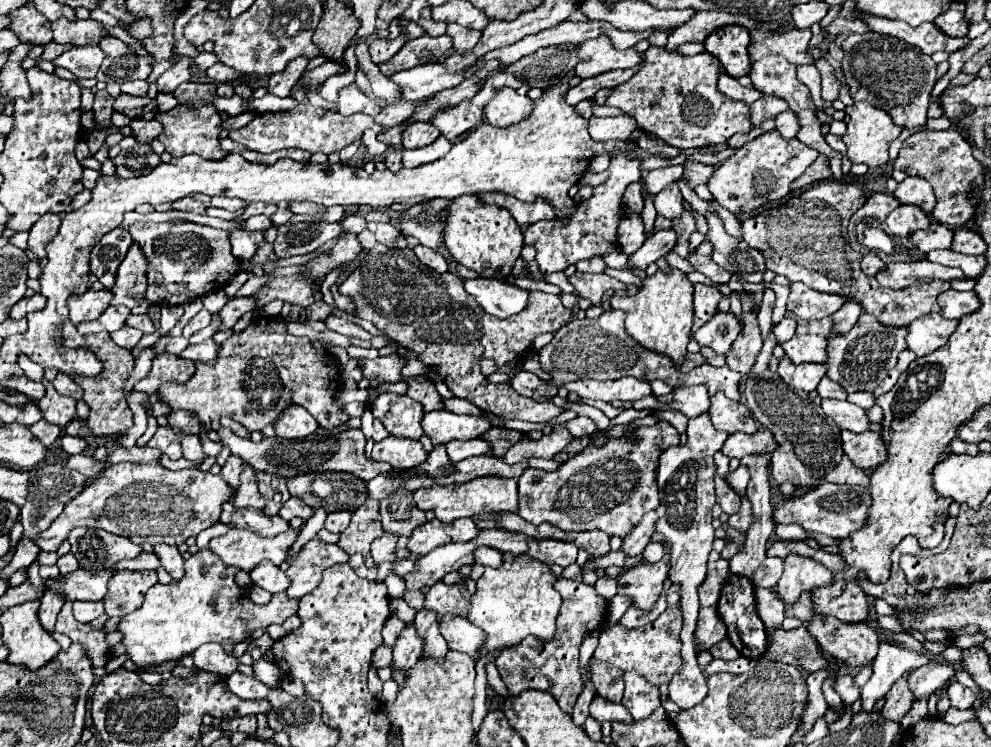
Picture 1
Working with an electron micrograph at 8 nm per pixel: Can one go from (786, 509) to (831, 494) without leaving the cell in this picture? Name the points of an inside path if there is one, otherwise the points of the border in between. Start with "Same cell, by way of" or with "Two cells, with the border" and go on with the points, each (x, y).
Same cell, by way of (811, 505)

